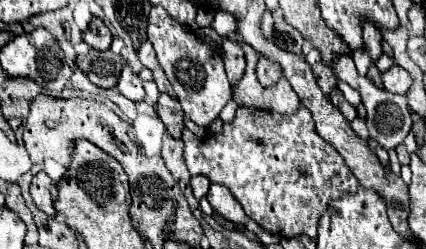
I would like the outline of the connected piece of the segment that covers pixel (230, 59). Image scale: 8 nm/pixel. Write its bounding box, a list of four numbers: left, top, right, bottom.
[222,37,246,85]

